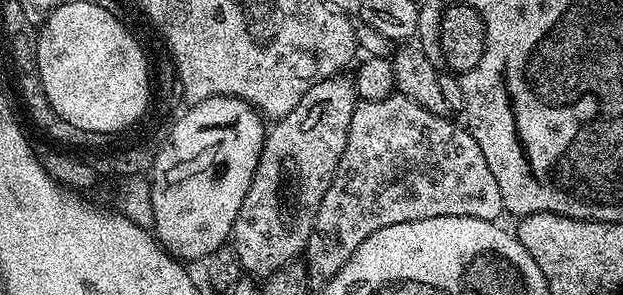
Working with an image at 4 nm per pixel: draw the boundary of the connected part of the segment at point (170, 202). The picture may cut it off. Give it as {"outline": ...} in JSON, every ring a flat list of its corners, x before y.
{"outline":[[238,97,204,99,193,102,189,108,170,127,170,133,158,150,154,168,148,177,154,216,152,232,159,245,183,263,201,262,212,251,231,240,234,220,240,211,240,203,244,203,244,195,248,195,252,175,256,175,262,144,265,143,268,132,262,114]]}

